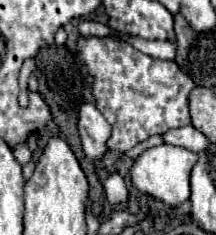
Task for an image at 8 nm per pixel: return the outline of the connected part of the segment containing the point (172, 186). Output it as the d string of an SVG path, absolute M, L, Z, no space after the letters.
M168 143L146 149L130 167L132 183L142 193L146 193L170 207L178 207L190 199L190 171L192 171L192 165L196 163L196 157L198 155L194 151L176 147L176 145L168 145Z

